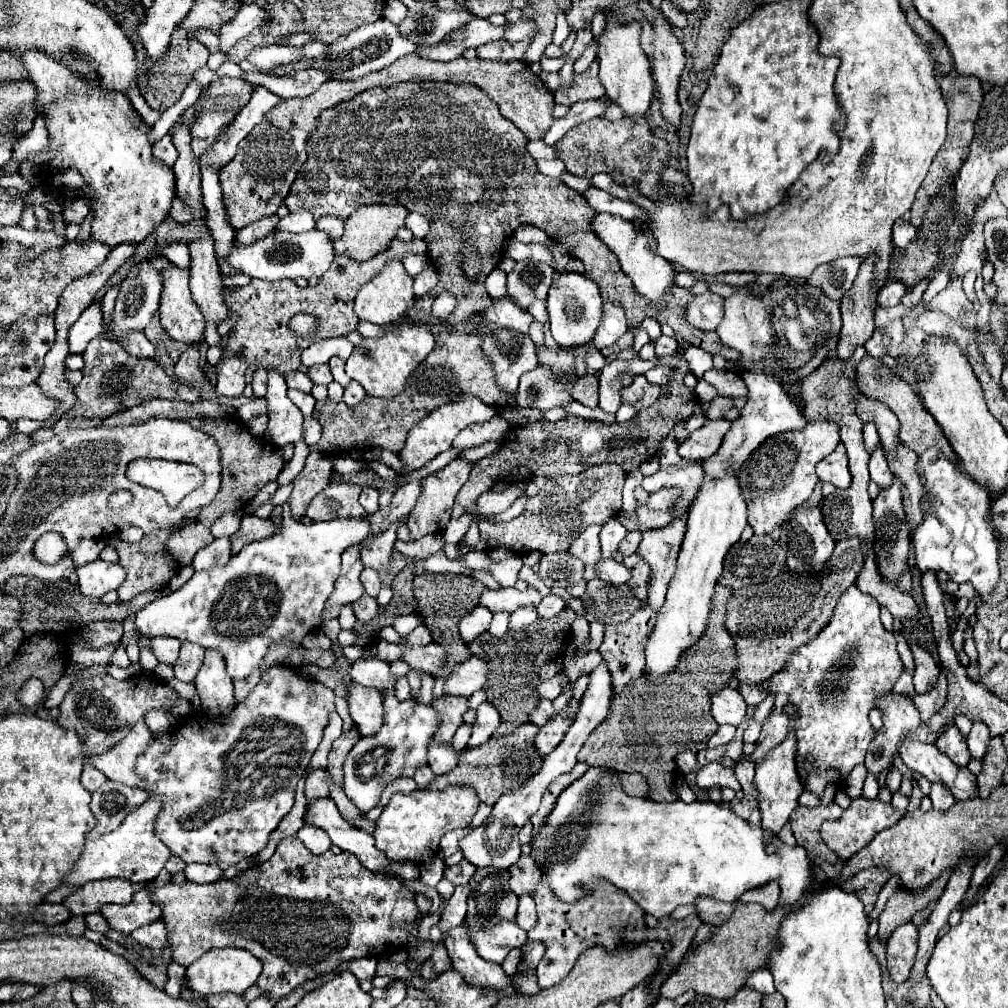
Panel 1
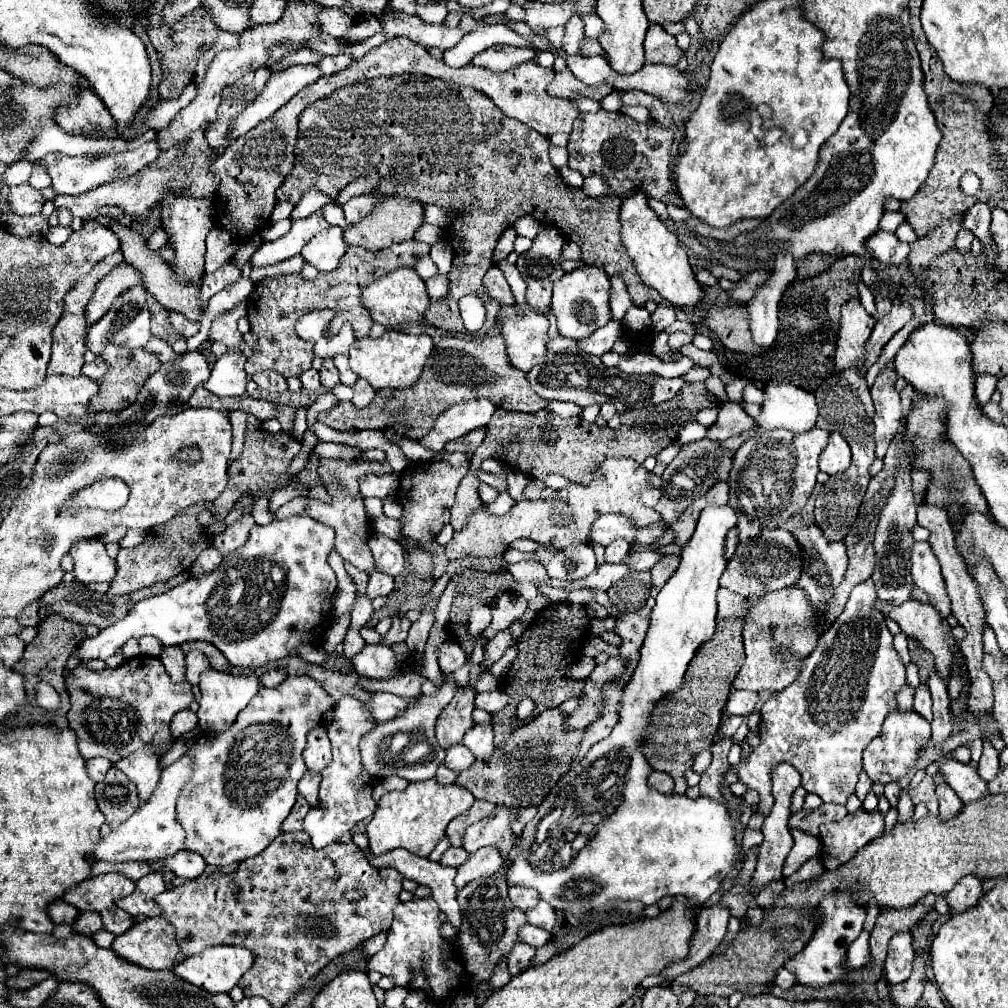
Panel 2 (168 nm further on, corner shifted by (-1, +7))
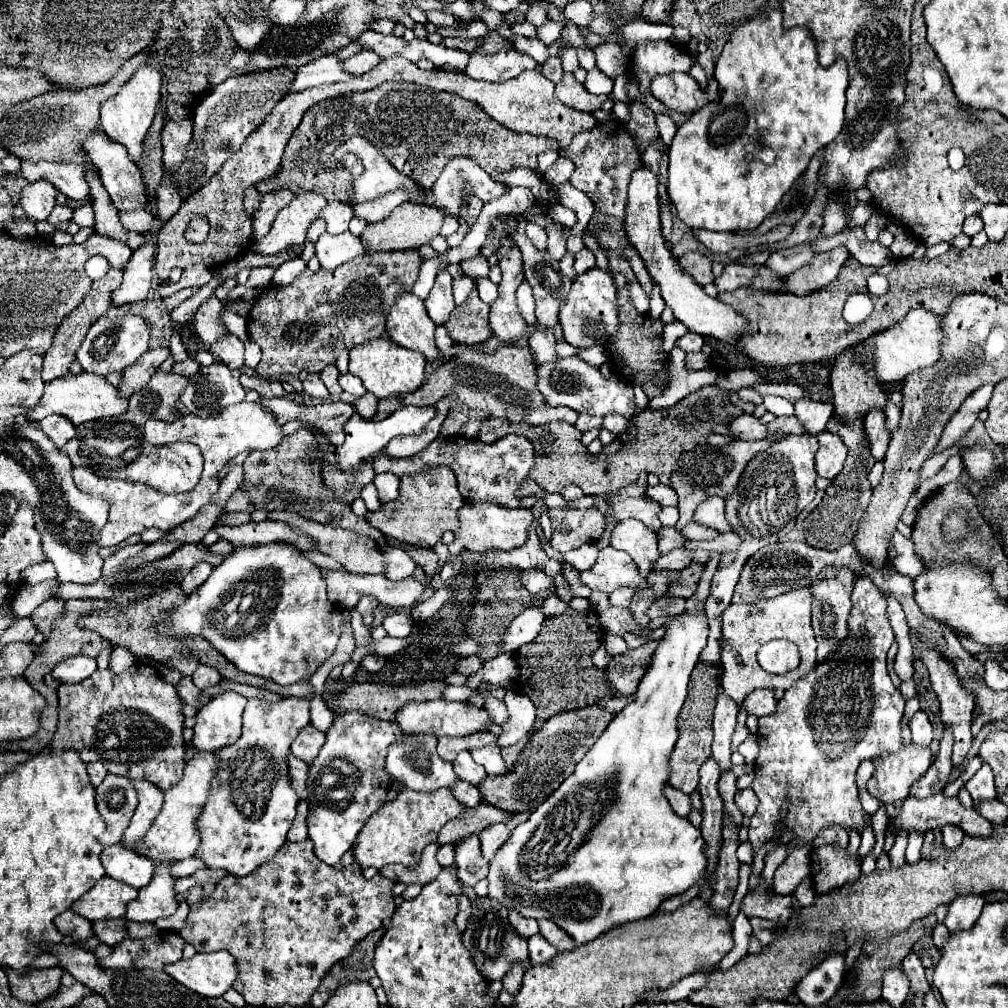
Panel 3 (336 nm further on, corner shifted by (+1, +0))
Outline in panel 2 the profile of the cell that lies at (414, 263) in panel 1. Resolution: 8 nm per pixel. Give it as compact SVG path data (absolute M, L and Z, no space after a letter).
M422 256L422 258L418 260L418 264L416 264L416 272L418 272L418 276L420 276L422 280L428 280L428 278L432 278L432 276L438 274L438 268L436 268L436 264L432 262L430 256Z

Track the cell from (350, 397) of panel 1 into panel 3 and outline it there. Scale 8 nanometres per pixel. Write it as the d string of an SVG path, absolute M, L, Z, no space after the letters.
M366 393L366 395L362 395L362 397L356 399L354 407L356 407L356 411L358 411L360 417L370 419L376 413L376 403L378 403L378 399L372 393Z

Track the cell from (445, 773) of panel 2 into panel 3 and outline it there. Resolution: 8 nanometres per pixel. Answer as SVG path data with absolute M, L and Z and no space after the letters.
M456 781L456 783L450 787L450 791L452 791L452 795L454 795L458 801L462 801L466 807L476 807L476 805L482 801L478 789L476 789L474 785L466 783L466 781Z

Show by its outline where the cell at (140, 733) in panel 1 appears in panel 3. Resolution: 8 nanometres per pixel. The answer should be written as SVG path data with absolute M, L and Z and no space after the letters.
M134 779L132 781L136 793L138 793L138 807L134 811L134 817L130 821L130 827L124 831L124 845L134 849L142 839L144 833L148 831L150 823L158 815L162 807L162 789L158 789L152 781L146 779Z

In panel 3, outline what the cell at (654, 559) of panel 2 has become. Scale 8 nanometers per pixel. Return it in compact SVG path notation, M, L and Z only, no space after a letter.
M674 549L666 555L660 555L654 563L652 569L654 571L682 571L682 567L686 567L686 563L692 563L692 551L688 549Z

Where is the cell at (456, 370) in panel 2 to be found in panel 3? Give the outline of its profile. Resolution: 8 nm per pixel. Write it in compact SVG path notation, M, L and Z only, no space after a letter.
M500 345L494 353L484 353L482 349L470 349L458 353L458 357L444 361L436 367L436 371L426 379L426 383L414 391L404 395L394 395L378 401L378 411L372 417L374 421L382 421L396 409L404 405L432 407L440 399L450 397L452 405L448 415L440 427L440 437L456 435L466 421L484 421L488 417L506 417L510 421L524 421L530 425L546 425L550 421L566 421L574 425L578 413L568 407L550 407L536 389L536 365L532 363L532 355L528 347L516 345Z

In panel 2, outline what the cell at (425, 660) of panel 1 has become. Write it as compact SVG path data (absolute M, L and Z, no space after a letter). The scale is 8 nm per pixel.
M448 640L448 642L444 642L442 646L440 646L440 650L438 650L438 660L440 660L440 670L444 672L444 674L452 674L454 670L458 670L460 666L464 666L466 662L468 662L468 656L466 656L466 652L460 648L460 644L458 642L454 642L454 640Z

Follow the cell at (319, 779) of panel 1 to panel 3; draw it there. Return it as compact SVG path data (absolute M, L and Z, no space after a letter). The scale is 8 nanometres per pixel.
M306 725L298 737L294 739L294 745L292 745L292 753L302 759L306 765L312 765L314 759L318 757L320 749L324 745L324 733L320 733L314 725Z

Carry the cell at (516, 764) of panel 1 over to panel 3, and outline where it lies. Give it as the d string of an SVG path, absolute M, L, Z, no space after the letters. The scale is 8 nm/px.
M596 705L550 717L536 733L532 733L528 745L518 755L516 767L512 771L506 771L504 775L496 775L496 777L486 775L482 779L482 783L478 785L482 801L492 807L504 809L508 813L536 811L538 805L544 803L568 775L572 775L576 763L596 743L596 739L608 727L612 717L614 713Z

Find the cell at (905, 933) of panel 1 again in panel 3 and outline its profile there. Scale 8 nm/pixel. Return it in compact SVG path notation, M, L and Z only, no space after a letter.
M900 965L888 969L884 973L884 979L882 979L884 987L882 987L882 999L892 1003L892 1007L900 1007L910 991L910 979L906 977L904 969Z

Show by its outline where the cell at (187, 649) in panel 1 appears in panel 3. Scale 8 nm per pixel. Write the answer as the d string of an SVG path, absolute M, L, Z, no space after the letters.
M198 665L198 669L192 675L192 681L198 689L206 689L210 685L216 685L220 679L222 679L220 673L210 665Z

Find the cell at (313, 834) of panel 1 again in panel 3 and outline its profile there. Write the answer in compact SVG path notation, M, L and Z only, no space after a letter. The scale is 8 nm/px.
M346 711L334 719L308 777L310 813L306 823L308 837L314 841L314 853L320 861L336 865L354 845L356 835L370 815L386 801L386 785L390 787L390 777L384 769L386 749L400 737L402 731L392 721L374 719L360 711Z

